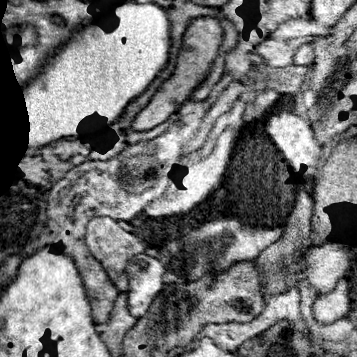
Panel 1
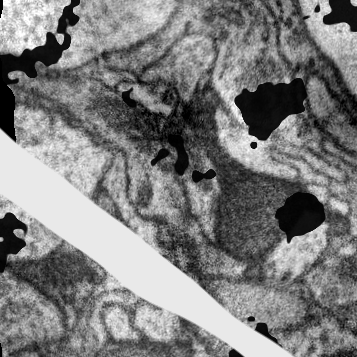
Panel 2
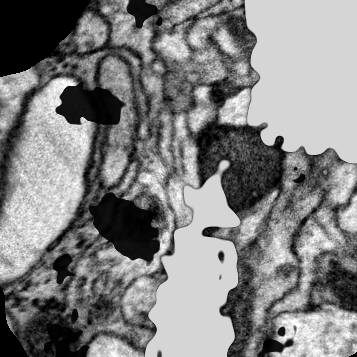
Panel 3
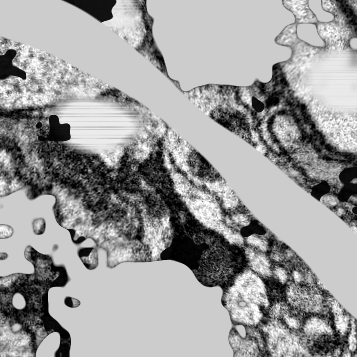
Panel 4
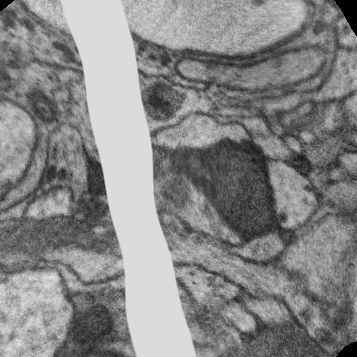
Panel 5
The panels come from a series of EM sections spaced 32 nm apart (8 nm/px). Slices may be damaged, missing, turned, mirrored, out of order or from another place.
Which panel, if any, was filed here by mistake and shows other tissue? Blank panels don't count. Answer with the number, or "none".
none

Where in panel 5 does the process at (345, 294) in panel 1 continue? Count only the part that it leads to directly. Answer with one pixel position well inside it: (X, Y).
(240, 316)

